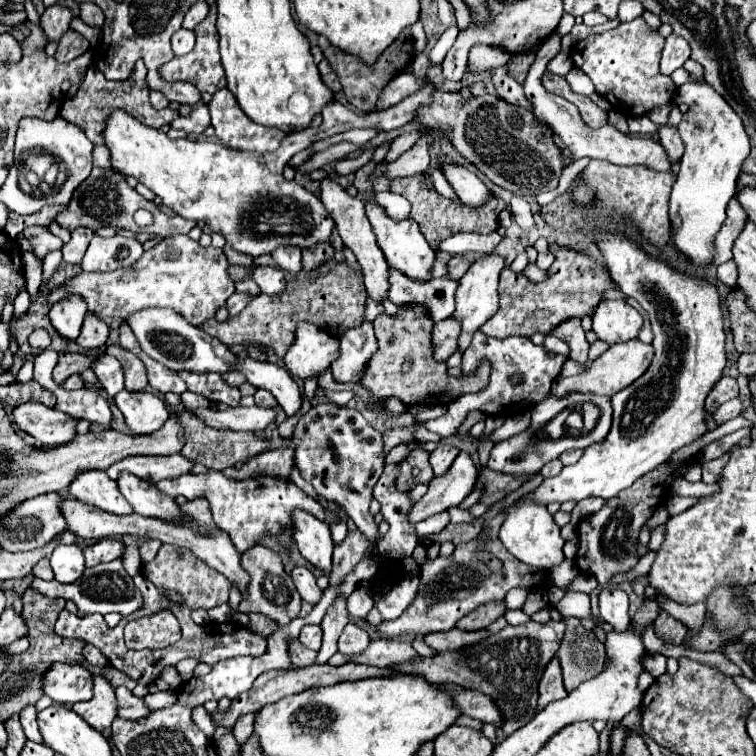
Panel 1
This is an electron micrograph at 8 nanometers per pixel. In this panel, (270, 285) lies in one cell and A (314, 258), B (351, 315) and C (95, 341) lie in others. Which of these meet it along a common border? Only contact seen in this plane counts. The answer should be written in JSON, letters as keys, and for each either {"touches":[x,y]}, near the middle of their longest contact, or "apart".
{"A":"apart","B":{"touches":[275,293]},"C":"apart"}

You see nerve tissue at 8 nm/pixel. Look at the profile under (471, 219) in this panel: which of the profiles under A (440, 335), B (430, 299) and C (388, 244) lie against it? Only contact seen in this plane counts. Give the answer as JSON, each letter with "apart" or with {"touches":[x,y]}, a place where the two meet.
{"A":"apart","B":"apart","C":{"touches":[422,234]}}

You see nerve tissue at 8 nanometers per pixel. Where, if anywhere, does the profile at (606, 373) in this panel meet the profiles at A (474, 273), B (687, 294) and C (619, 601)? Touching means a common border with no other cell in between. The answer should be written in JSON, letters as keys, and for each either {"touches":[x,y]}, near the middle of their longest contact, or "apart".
{"A":"apart","B":{"touches":[639,375]},"C":"apart"}

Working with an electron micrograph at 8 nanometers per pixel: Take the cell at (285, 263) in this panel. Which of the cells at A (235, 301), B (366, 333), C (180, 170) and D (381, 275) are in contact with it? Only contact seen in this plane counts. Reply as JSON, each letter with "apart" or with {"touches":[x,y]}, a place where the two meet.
{"A":"apart","B":"apart","C":{"touches":[286,244]},"D":"apart"}

